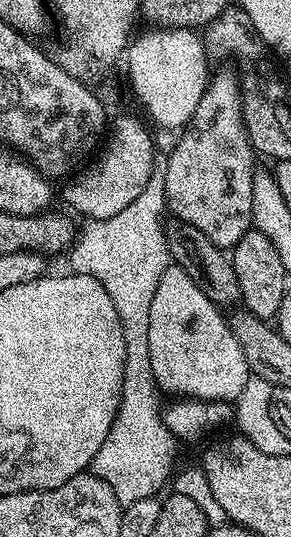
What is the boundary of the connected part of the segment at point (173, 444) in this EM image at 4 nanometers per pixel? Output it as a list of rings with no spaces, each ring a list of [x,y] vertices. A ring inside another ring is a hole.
[[[154,174],[143,194],[139,194],[131,206],[119,210],[119,214],[111,214],[111,218],[102,220],[86,219],[67,252],[69,264],[73,267],[70,269],[76,275],[95,278],[103,290],[111,294],[111,302],[115,302],[115,310],[123,326],[125,361],[119,410],[91,465],[92,475],[107,482],[123,506],[139,502],[139,498],[157,496],[160,488],[170,483],[175,472],[173,459],[179,446],[178,438],[168,429],[162,416],[163,401],[151,370],[147,342],[151,298],[155,298],[155,286],[159,286],[163,270],[171,263],[165,224],[161,220],[161,215],[166,215],[166,212],[165,177]]]

